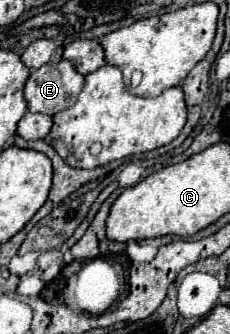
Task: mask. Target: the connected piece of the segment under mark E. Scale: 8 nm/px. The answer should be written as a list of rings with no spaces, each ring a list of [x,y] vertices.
[[[68,60],[48,62],[46,66],[32,70],[24,86],[28,110],[54,116],[56,112],[74,106],[82,82],[84,76],[78,74]]]

